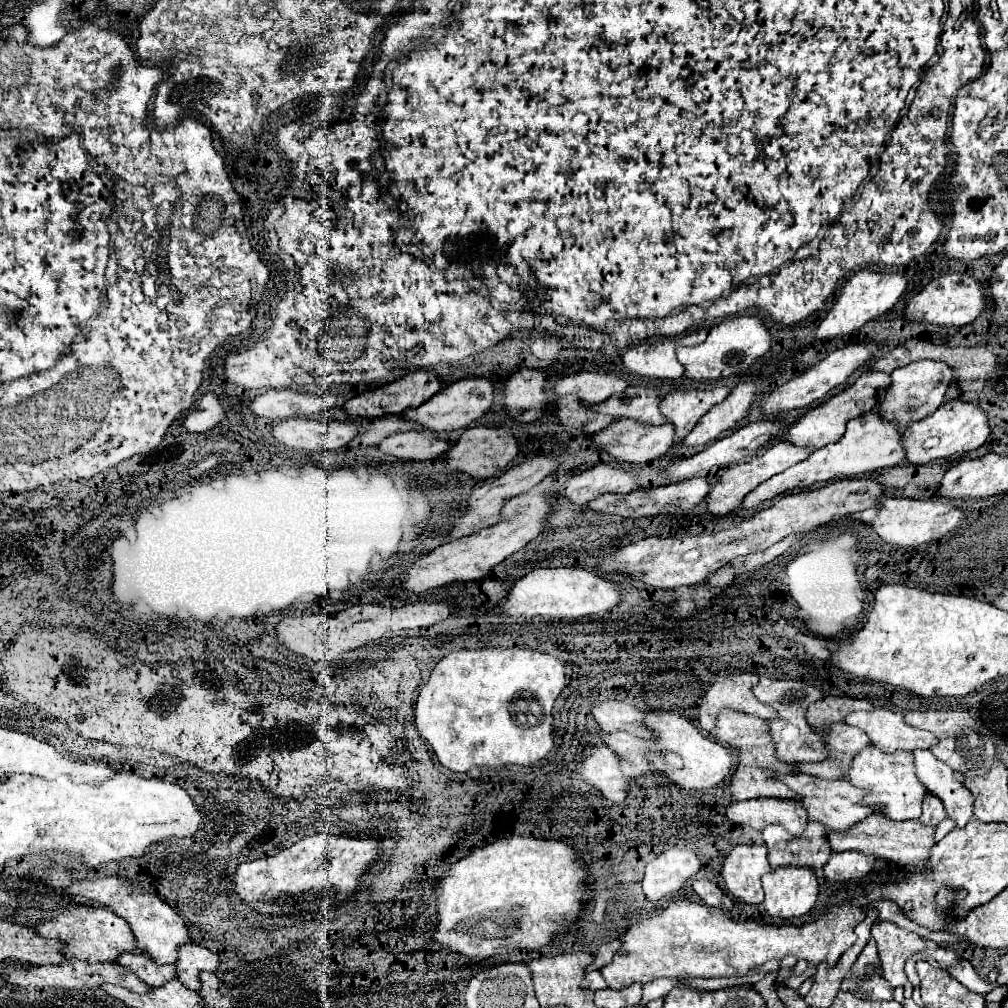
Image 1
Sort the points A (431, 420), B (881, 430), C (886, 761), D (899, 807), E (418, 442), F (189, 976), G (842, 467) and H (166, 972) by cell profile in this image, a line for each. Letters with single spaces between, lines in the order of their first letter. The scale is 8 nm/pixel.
A
B G
C D
E
F
H

